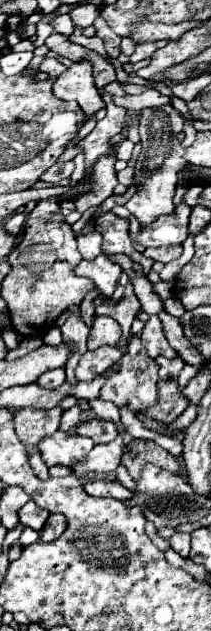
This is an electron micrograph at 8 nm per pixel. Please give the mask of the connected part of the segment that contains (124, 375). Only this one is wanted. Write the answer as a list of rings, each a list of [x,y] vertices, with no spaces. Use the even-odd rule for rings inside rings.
[[[133,336],[131,342],[129,342],[127,354],[119,362],[115,362],[109,370],[103,372],[105,384],[103,384],[101,392],[99,392],[99,398],[113,402],[117,408],[127,406],[133,412],[139,412],[143,408],[151,408],[159,400],[159,376],[157,376],[157,370],[159,368],[147,356],[147,350],[145,350],[143,342],[137,336]]]

